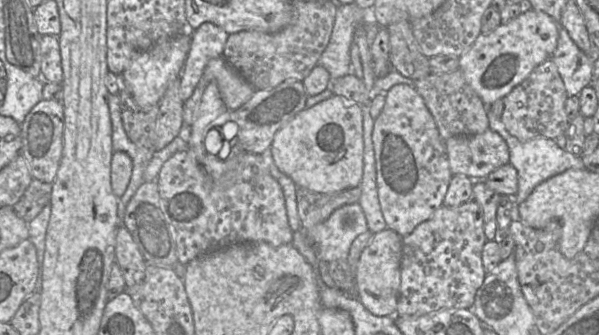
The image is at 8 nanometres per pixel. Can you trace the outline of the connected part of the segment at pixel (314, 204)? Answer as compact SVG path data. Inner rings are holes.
M297 187L297 212L304 230L327 220L338 208L358 203L361 189L349 188L335 193L318 193L303 187Z

